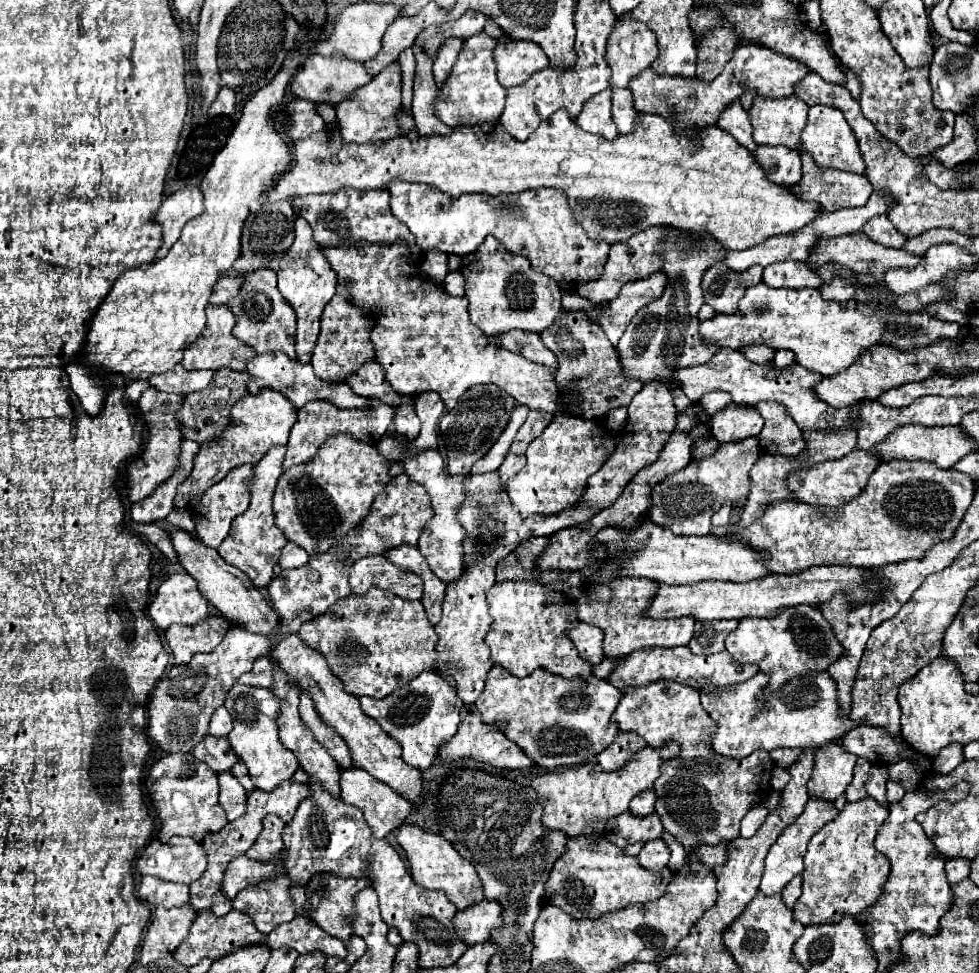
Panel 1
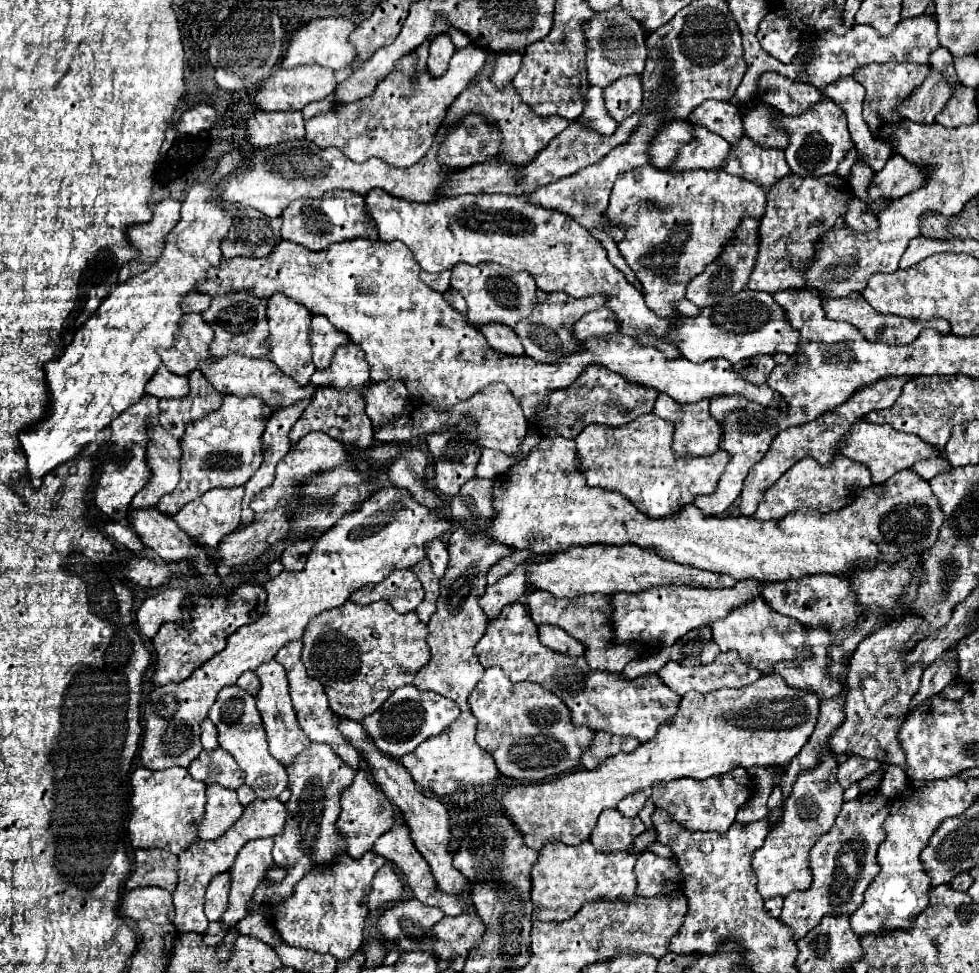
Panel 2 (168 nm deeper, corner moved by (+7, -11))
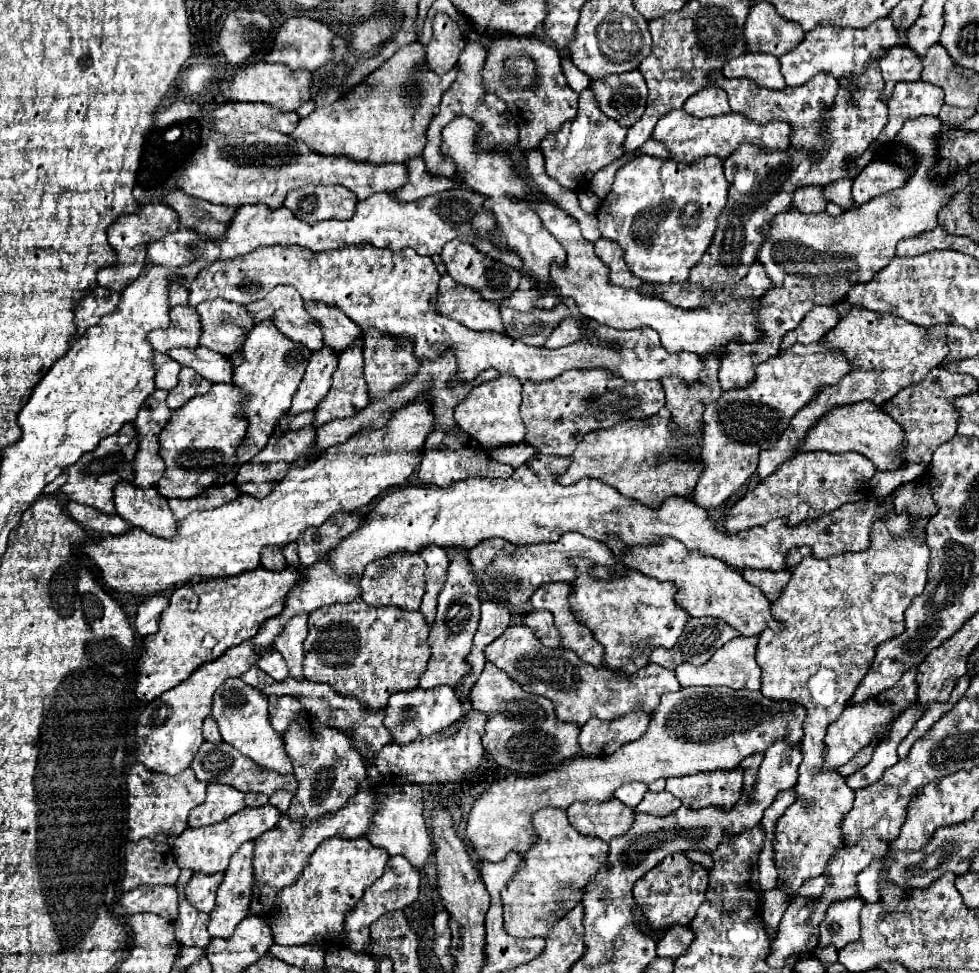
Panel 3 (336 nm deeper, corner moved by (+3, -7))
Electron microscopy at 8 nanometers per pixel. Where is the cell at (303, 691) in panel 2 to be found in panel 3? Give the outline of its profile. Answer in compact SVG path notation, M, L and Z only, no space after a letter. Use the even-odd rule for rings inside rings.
M300 613L298 617L292 617L292 621L288 621L284 625L284 631L274 641L274 647L282 653L286 665L290 669L290 677L294 677L294 679L304 679L304 675L302 675L302 659L304 659L302 643L308 633L306 621L308 621L308 613Z

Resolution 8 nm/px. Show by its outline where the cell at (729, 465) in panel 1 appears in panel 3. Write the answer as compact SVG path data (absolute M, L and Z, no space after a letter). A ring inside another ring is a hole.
M654 415L650 417L650 425L640 423L638 419L628 419L616 423L612 429L600 429L588 433L578 445L576 451L570 455L572 463L560 475L562 485L572 485L584 477L600 479L606 485L612 485L622 495L636 499L648 507L658 507L666 497L678 495L686 497L694 493L694 485L698 483L700 473L704 471L702 461L692 459L670 459L662 465L654 467L654 461L658 459L658 453L666 447L666 441L672 439L670 421Z

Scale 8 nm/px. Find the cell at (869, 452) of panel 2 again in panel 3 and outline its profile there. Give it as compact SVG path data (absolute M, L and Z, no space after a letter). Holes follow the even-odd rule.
M858 401L852 405L830 409L812 429L808 429L804 441L800 443L800 451L828 451L828 453L848 453L856 451L864 457L872 459L876 469L892 471L896 469L902 459L904 449L904 431L902 427L880 407L872 405L870 401Z

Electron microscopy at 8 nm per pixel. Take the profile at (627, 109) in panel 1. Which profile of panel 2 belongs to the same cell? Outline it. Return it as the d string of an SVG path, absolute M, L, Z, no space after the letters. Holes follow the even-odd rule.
M590 87L590 91L586 93L586 107L584 107L584 119L588 123L588 127L592 127L594 131L602 133L602 135L612 135L618 127L618 123L608 115L606 107L604 107L604 91Z

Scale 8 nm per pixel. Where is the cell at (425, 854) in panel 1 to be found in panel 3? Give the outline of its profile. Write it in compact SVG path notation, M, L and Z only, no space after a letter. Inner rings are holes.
M386 783L376 789L380 795L380 813L372 819L372 829L368 829L368 841L386 849L390 855L404 855L416 869L424 867L430 857L432 839L426 829L424 821L424 797L420 785L400 785L400 783Z

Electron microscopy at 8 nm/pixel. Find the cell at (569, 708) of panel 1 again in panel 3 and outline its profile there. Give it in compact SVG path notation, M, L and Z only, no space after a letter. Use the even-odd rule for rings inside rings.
M486 663L470 695L474 709L482 711L488 717L482 745L498 765L520 775L534 775L540 771L548 771L578 755L580 727L576 723L558 721L552 701L524 691L522 685L512 681L496 665Z

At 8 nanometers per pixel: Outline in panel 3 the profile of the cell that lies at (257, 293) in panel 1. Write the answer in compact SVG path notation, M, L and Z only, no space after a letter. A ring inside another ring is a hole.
M224 299L204 301L196 307L196 311L202 323L200 345L222 355L230 355L240 349L246 331L254 327L244 305Z

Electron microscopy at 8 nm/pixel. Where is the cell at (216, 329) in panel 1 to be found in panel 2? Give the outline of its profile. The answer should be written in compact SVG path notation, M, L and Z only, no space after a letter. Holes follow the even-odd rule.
M196 313L184 315L180 321L180 333L172 349L162 351L164 365L176 375L188 375L194 369L200 369L202 363L214 361L208 353L212 343L212 327Z

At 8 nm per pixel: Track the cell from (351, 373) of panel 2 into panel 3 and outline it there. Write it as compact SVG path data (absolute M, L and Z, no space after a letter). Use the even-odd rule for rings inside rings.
M304 301L304 307L312 319L320 323L326 347L342 353L360 337L360 327L356 327L350 317L340 313L340 309L332 309L332 305L316 305L316 301Z

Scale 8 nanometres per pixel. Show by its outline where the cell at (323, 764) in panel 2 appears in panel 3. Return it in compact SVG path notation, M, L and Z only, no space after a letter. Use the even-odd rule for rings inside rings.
M316 723L290 725L288 733L284 733L284 745L294 765L294 773L300 779L298 793L286 813L290 819L318 819L326 813L338 811L366 777L362 755L352 747L352 737L340 729Z

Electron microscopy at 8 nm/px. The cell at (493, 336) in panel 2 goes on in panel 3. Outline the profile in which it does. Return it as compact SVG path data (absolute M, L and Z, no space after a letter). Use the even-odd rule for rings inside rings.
M448 273L440 279L434 309L438 313L444 313L446 317L468 325L474 331L504 333L498 305L480 299L480 293L474 293L474 289L456 283Z

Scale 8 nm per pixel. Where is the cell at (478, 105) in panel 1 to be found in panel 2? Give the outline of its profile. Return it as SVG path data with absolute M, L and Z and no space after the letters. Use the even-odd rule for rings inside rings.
M468 45L458 49L450 59L450 67L442 77L430 77L428 73L416 77L414 81L414 53L404 55L396 69L380 81L376 91L360 101L334 105L328 113L318 113L310 121L306 121L306 139L316 143L320 149L336 147L348 159L362 163L368 157L380 157L390 165L412 165L420 161L430 145L432 135L440 127L446 109L454 103L454 99L476 81L486 63L486 49L476 45Z

